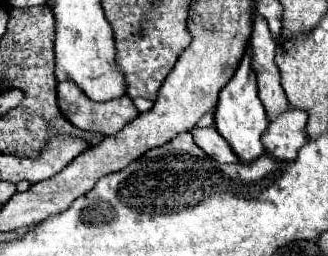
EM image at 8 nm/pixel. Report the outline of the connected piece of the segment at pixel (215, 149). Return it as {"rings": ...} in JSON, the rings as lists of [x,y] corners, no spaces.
{"rings":[[[193,127],[189,131],[195,139],[195,145],[201,147],[209,157],[219,163],[237,163],[237,155],[231,151],[227,141],[217,133],[215,127]]]}

